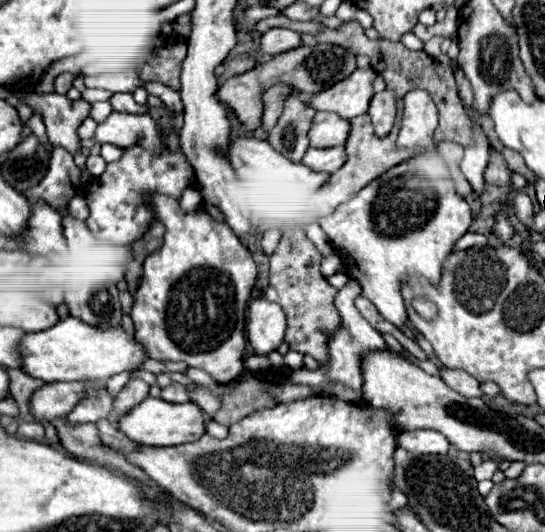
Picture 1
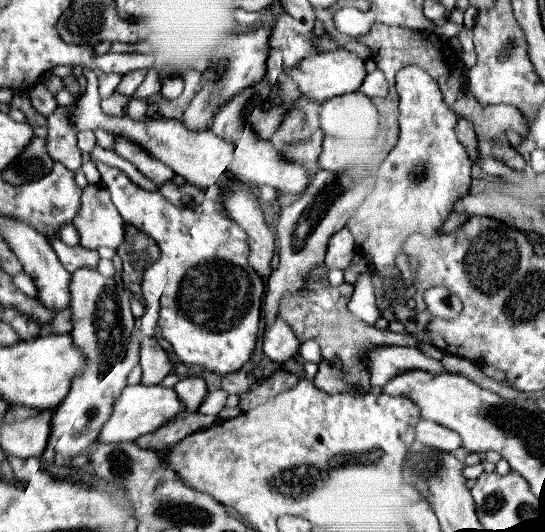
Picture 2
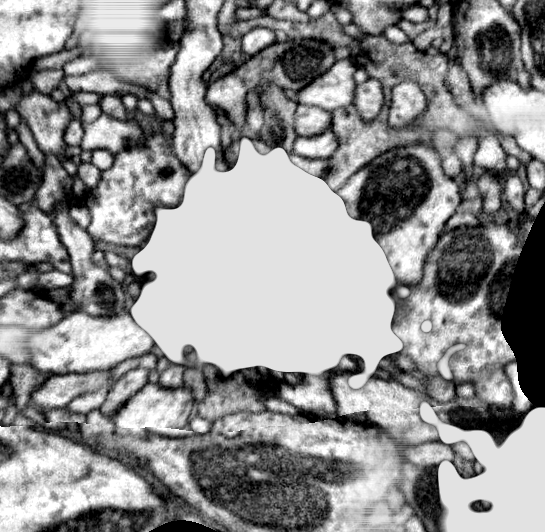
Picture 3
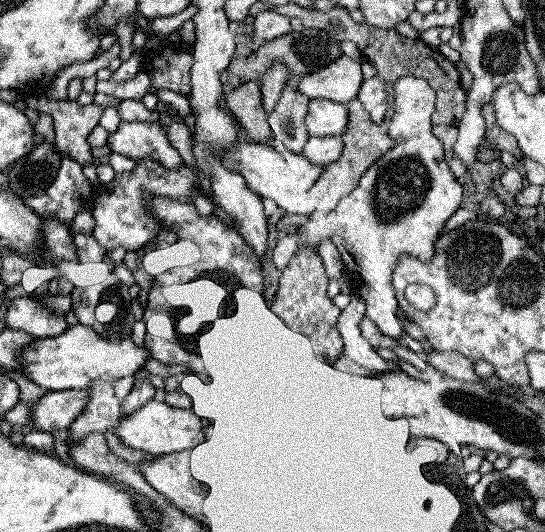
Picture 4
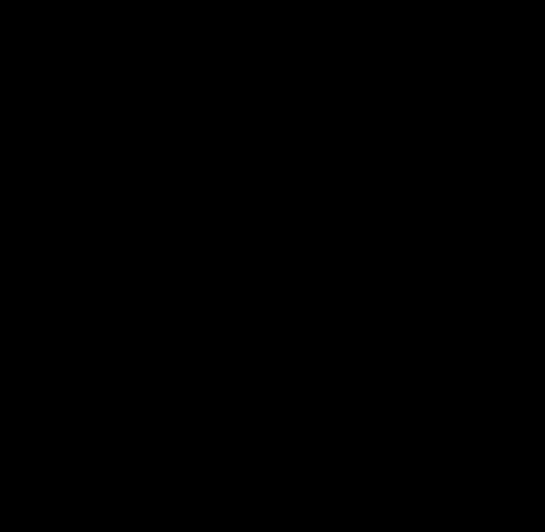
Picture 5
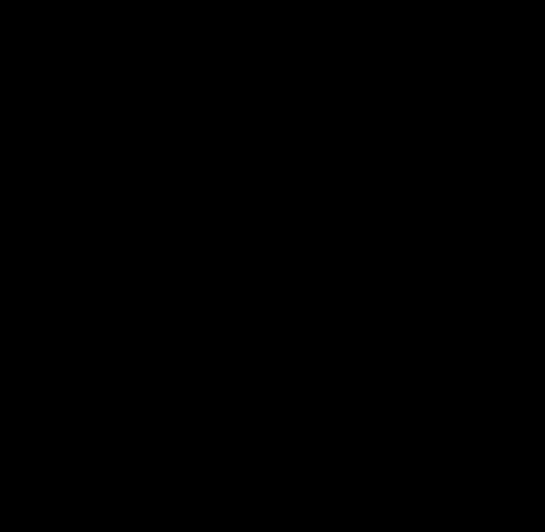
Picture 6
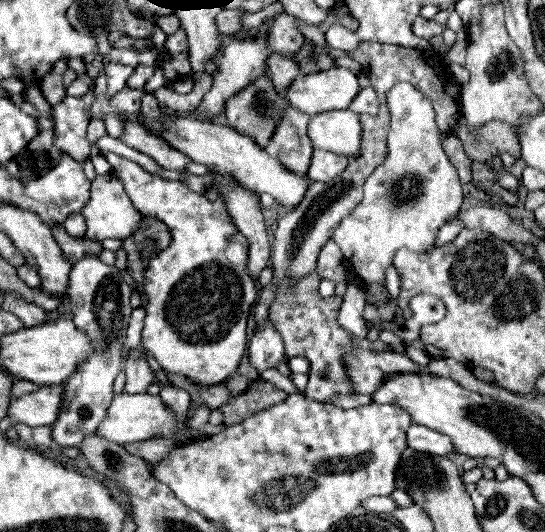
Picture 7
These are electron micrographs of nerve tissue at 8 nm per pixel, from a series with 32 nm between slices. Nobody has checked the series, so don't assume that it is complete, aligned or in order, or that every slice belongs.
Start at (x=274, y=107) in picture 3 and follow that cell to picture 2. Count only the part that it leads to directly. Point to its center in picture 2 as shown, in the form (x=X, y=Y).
(x=299, y=138)

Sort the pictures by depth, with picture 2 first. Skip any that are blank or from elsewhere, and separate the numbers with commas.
2, 7, 4, 1, 3

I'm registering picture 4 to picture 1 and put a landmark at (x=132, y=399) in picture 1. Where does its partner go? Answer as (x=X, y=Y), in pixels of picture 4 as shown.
(x=138, y=404)

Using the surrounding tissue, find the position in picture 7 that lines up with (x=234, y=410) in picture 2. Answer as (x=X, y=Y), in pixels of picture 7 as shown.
(x=220, y=424)

